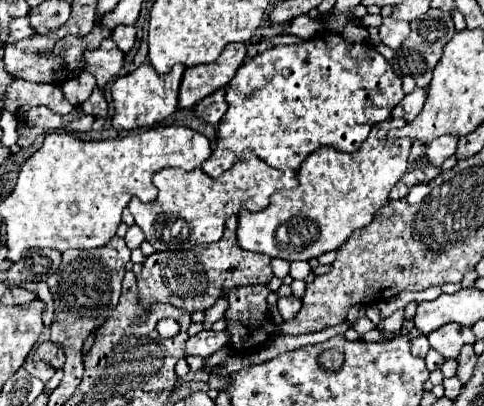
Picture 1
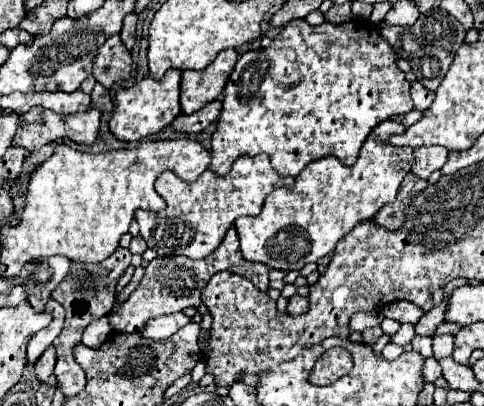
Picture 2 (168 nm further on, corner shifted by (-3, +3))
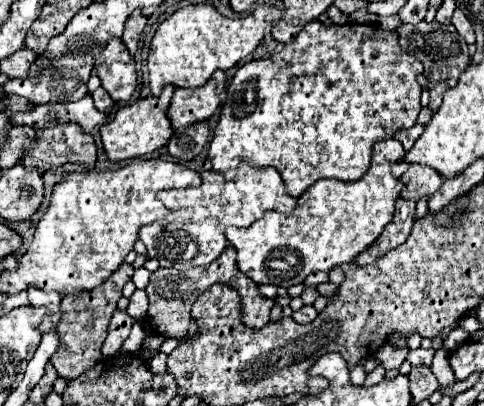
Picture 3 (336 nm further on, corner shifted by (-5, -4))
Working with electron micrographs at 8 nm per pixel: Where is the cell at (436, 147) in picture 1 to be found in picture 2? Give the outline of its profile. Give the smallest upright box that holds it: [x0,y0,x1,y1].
[412,147,448,179]

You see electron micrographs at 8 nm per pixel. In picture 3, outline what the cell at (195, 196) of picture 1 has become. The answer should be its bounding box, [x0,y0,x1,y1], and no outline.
[140,164,296,268]

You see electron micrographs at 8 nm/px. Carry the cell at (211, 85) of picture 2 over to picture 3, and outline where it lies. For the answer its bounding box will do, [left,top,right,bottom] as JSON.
[168,70,226,128]

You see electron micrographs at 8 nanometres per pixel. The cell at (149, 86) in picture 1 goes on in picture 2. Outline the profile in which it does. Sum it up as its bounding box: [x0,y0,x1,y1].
[108,69,180,141]

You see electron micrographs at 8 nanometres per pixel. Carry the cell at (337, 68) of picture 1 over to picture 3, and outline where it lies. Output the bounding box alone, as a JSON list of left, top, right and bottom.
[208,20,422,198]

